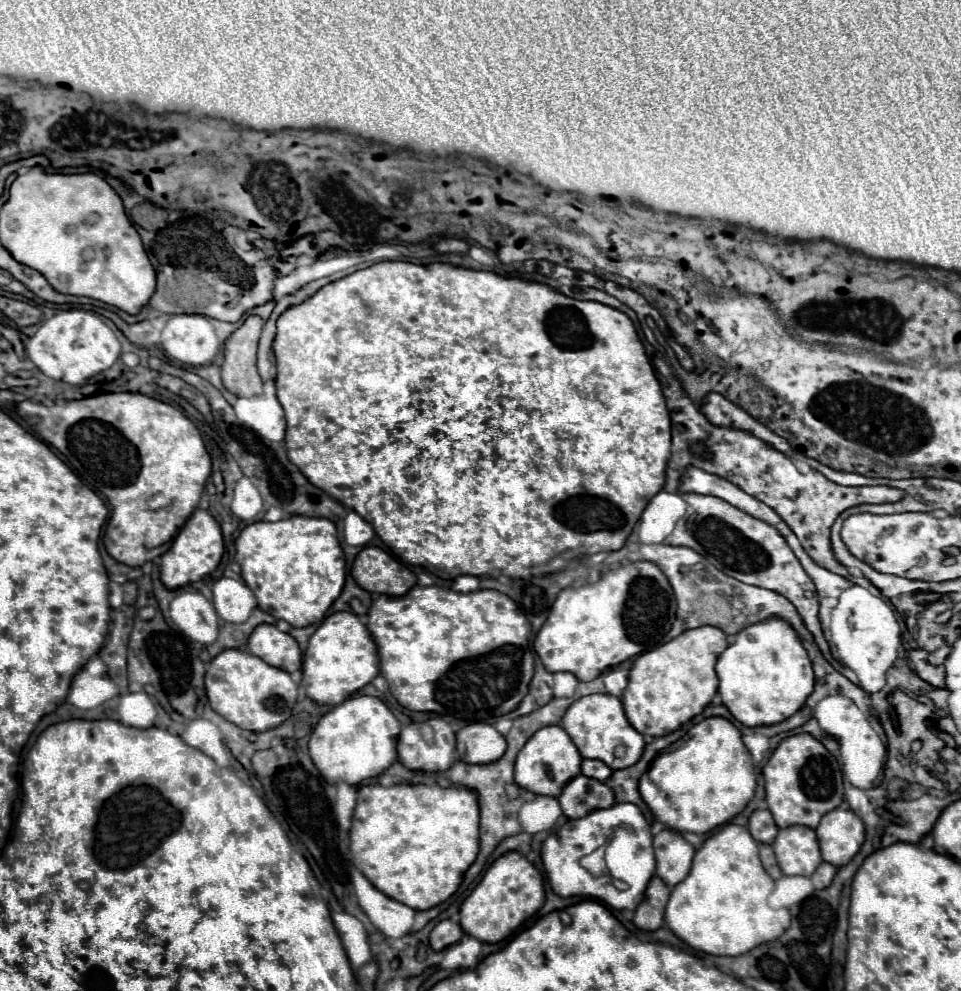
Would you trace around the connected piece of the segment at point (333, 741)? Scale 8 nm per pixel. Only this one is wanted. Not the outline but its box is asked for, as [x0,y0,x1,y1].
[309,696,399,786]

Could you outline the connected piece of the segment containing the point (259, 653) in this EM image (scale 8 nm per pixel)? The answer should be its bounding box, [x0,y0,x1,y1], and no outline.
[247,624,301,674]

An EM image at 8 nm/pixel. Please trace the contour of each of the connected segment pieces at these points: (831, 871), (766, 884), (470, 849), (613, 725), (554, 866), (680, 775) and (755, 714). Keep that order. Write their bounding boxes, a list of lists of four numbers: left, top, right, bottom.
[[811,862,837,890],[665,824,791,956],[351,786,479,910],[561,694,645,770],[541,804,653,910],[639,718,757,834],[717,620,815,728]]

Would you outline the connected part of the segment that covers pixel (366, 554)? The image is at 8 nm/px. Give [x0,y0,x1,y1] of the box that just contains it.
[351,546,417,596]

